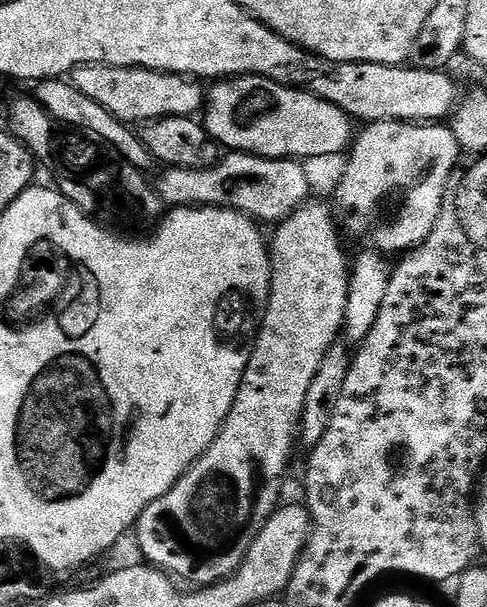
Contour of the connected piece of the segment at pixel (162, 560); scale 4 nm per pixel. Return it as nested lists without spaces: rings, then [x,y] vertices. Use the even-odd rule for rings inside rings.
[[[308,201],[302,207],[297,208],[289,218],[282,220],[274,228],[275,236],[269,239],[269,254],[271,257],[271,294],[267,296],[267,309],[263,313],[261,326],[257,332],[255,345],[251,349],[251,359],[247,363],[247,368],[243,374],[243,380],[239,386],[237,397],[233,401],[231,411],[227,415],[227,420],[223,427],[217,433],[213,445],[209,445],[206,453],[189,468],[184,475],[157,501],[150,503],[141,513],[139,522],[133,528],[133,536],[139,542],[139,551],[144,555],[146,562],[157,568],[159,571],[165,571],[168,575],[192,588],[198,589],[208,587],[211,583],[218,583],[220,579],[227,579],[233,574],[243,559],[247,556],[247,550],[251,548],[251,543],[257,537],[259,530],[267,524],[267,518],[276,511],[280,506],[279,500],[279,483],[278,479],[287,471],[287,458],[291,455],[291,443],[296,442],[297,428],[299,419],[303,415],[303,406],[305,405],[305,393],[309,393],[309,385],[313,385],[313,377],[317,377],[317,369],[325,357],[325,353],[340,338],[343,331],[343,319],[347,315],[347,285],[349,282],[349,255],[343,252],[343,243],[339,240],[341,236],[340,228],[337,226],[336,216],[332,208],[323,203],[314,203]]]

